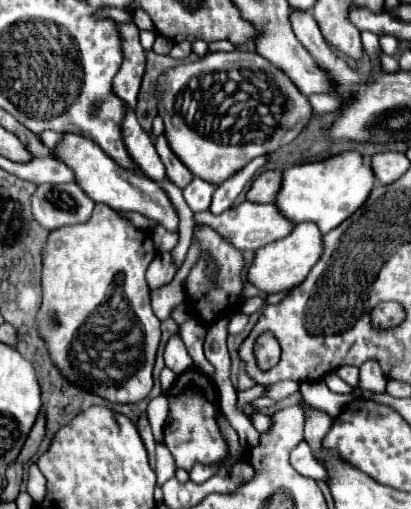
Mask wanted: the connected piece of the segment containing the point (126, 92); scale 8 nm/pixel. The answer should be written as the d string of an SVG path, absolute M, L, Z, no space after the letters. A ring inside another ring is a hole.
M119 24L121 44L123 44L123 64L113 78L113 94L125 100L131 110L137 106L137 94L141 86L141 78L145 72L145 52L139 44L139 28L131 24Z

